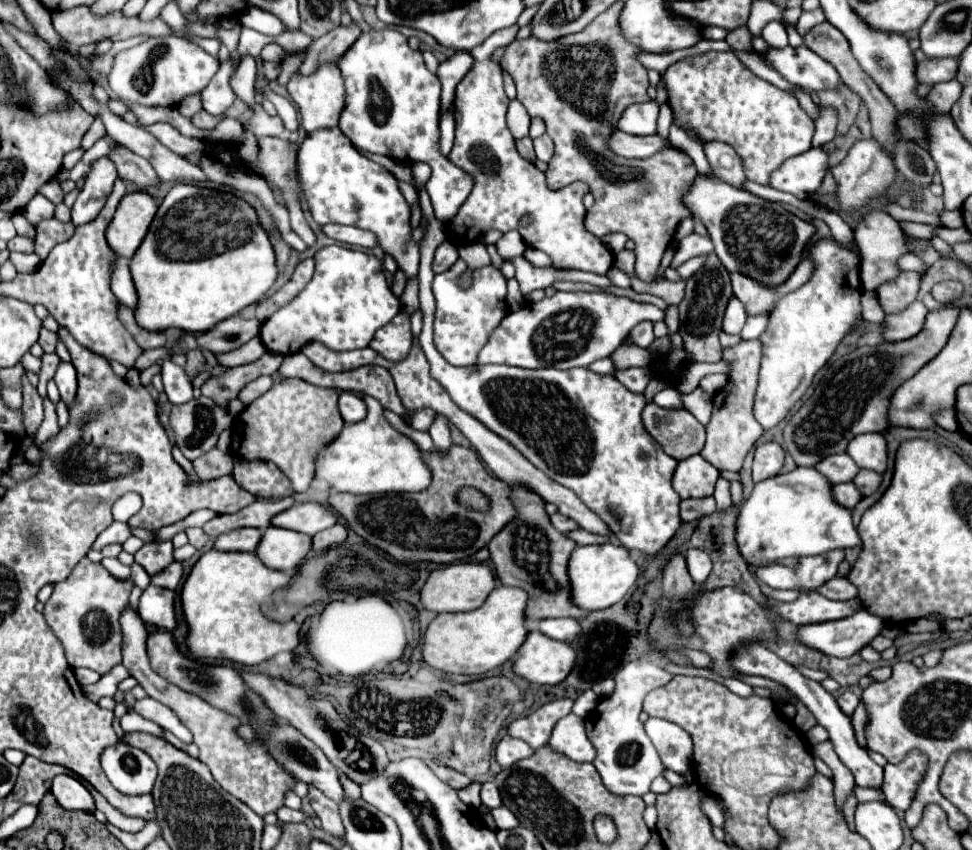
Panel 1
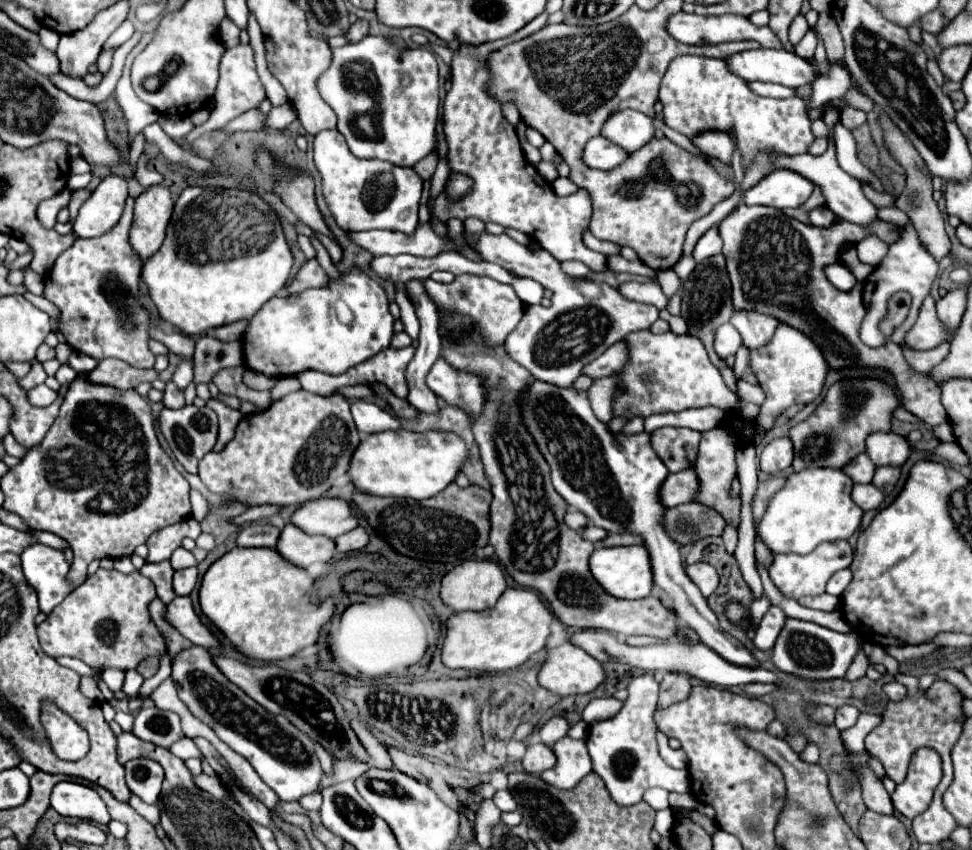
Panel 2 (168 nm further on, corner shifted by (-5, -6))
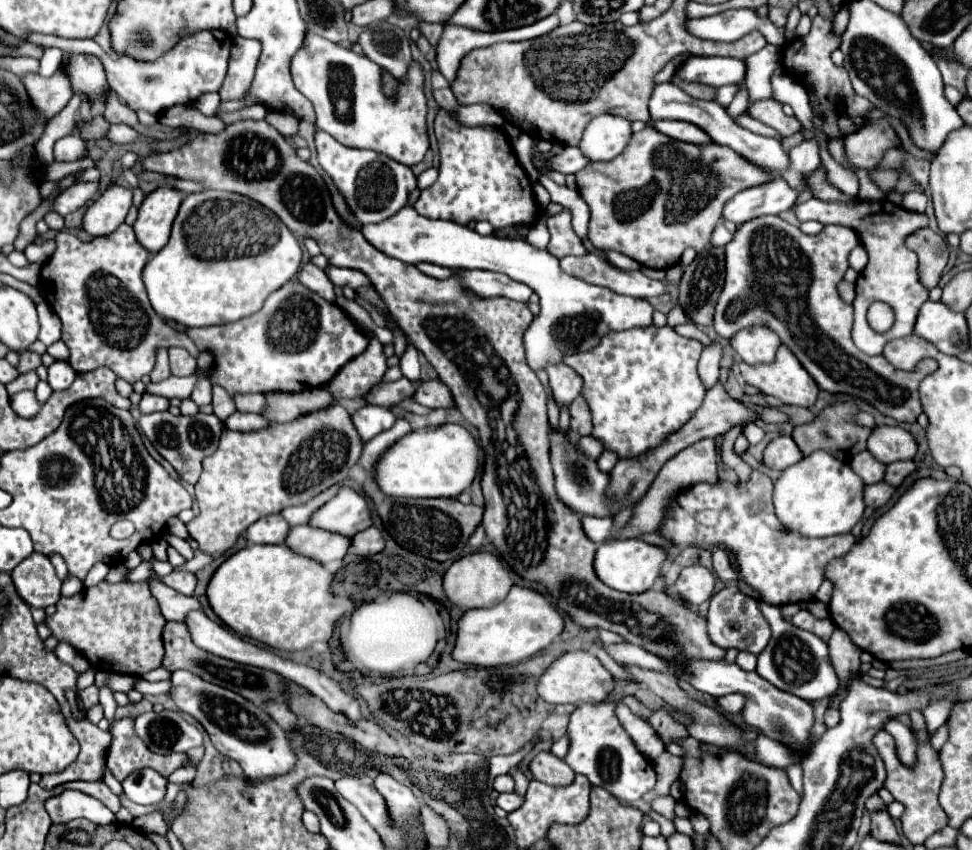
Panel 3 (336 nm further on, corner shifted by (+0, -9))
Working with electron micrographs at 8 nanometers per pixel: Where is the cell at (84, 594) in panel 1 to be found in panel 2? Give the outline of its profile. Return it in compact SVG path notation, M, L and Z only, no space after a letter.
M99 568L37 626L39 644L53 658L79 658L95 670L133 670L141 660L149 656L161 658L167 650L163 634L149 614L149 602L155 596L153 582L139 572L121 574Z

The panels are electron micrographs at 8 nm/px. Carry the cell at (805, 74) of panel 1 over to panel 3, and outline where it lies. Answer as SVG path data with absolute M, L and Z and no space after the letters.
M690 57L682 69L682 79L722 87L746 79L746 61L734 57Z

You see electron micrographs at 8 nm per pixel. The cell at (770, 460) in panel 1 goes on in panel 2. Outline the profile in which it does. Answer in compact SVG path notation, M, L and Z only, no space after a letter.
M789 438L771 440L759 456L761 470L767 474L775 474L781 470L789 470L793 462L793 444Z

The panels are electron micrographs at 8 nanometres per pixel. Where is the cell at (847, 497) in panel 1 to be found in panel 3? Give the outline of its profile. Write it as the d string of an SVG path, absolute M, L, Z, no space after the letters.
M884 481L874 483L874 485L866 485L864 487L864 503L866 503L866 507L878 509L888 503L892 493L894 493L894 487L888 487L888 483L884 483Z

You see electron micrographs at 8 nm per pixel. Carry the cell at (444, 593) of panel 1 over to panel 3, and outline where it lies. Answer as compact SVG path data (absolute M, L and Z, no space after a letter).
M480 551L480 553L472 553L466 555L458 561L454 561L450 565L450 569L444 573L444 593L450 599L452 605L460 607L460 609L480 609L480 607L494 607L496 603L500 603L510 587L512 587L512 579L510 575L502 569L500 561L488 553L488 551Z

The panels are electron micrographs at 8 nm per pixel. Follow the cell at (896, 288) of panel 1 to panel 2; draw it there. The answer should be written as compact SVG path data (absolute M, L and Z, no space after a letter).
M905 224L901 228L901 240L893 242L889 246L889 252L885 254L885 260L881 260L881 264L877 264L877 268L867 276L865 284L863 284L863 304L865 304L865 318L861 322L861 330L859 330L859 336L863 343L871 348L879 348L879 346L885 344L887 339L884 338L879 330L879 322L883 320L883 316L887 314L887 300L895 294L895 292L909 292L911 294L911 310L909 310L909 316L907 320L891 334L890 340L895 344L901 344L905 334L909 332L909 328L915 324L917 320L917 314L919 314L919 308L921 308L921 302L925 300L925 296L929 294L933 282L937 278L937 262L933 260L933 256L919 244L919 238L913 230L911 224Z

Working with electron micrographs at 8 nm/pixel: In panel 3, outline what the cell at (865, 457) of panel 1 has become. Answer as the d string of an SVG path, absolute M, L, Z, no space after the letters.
M874 427L872 435L868 437L868 451L884 465L908 461L916 455L916 449L918 445L914 437L902 427Z

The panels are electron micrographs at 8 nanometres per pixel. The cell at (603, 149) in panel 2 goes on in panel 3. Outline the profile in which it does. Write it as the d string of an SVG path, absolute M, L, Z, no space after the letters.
M566 147L560 155L552 159L552 169L560 171L564 175L568 173L578 173L584 167L588 167L592 161L578 149L578 147Z

